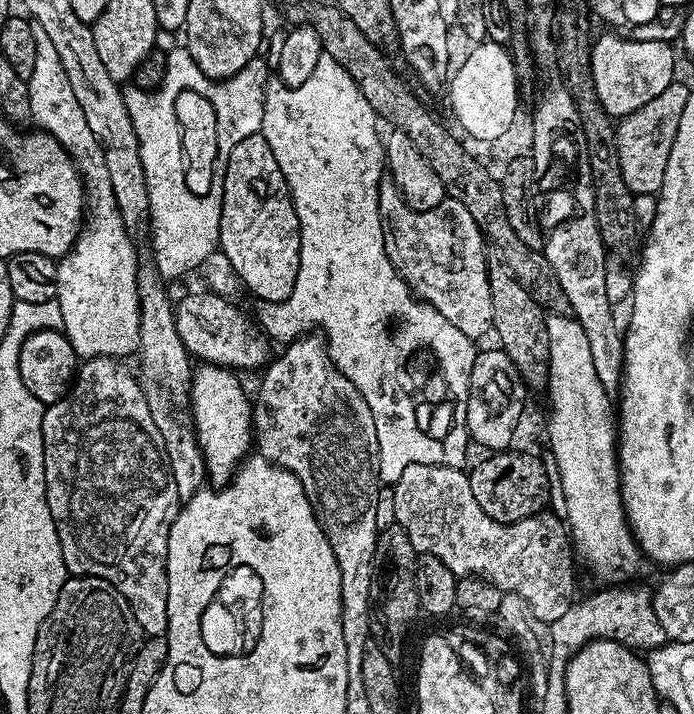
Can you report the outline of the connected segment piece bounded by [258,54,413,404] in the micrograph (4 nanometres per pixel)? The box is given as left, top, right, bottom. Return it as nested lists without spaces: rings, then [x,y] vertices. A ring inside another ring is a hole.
[[[321,54],[318,58],[318,66],[314,66],[314,74],[310,74],[310,78],[306,78],[306,82],[302,82],[302,86],[297,88],[288,88],[279,78],[269,79],[268,85],[264,88],[262,135],[266,138],[270,150],[274,150],[274,154],[278,158],[278,166],[286,178],[288,193],[292,196],[292,205],[294,205],[298,214],[298,222],[300,223],[300,269],[290,298],[277,304],[261,307],[258,324],[269,341],[281,340],[281,345],[284,346],[313,330],[319,330],[326,337],[328,356],[334,362],[337,370],[359,392],[372,392],[372,400],[376,400],[376,404],[380,404],[380,400],[384,400],[384,396],[388,396],[388,388],[376,388],[376,384],[386,378],[384,364],[380,364],[380,356],[384,356],[384,348],[380,348],[380,344],[376,344],[376,332],[384,332],[384,328],[376,328],[376,320],[380,320],[380,316],[388,316],[388,308],[392,308],[392,304],[400,304],[400,300],[409,300],[413,293],[404,283],[402,277],[393,270],[390,258],[384,249],[384,235],[380,225],[380,182],[386,172],[386,161],[382,132],[380,136],[376,124],[378,125],[376,111],[370,106],[370,102],[366,102],[366,98],[362,98],[362,90],[358,90],[354,78],[350,78],[348,71],[342,66],[338,66],[338,62],[334,62],[334,58]]]

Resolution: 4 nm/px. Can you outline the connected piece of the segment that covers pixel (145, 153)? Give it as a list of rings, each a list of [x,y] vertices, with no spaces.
[[[184,46],[171,49],[168,52],[168,69],[164,75],[164,81],[160,83],[158,90],[145,90],[133,87],[130,92],[130,111],[134,130],[138,134],[140,143],[140,157],[144,173],[148,179],[148,206],[150,209],[150,225],[152,224],[152,252],[156,255],[155,271],[161,277],[180,276],[187,268],[196,267],[204,260],[204,280],[209,289],[217,296],[225,298],[235,297],[238,281],[236,271],[230,266],[230,258],[217,250],[220,243],[220,213],[215,199],[195,196],[190,194],[184,177],[184,151],[182,150],[182,138],[178,118],[174,114],[174,102],[178,102],[178,94],[184,92],[184,84],[188,84],[188,60],[191,55]]]

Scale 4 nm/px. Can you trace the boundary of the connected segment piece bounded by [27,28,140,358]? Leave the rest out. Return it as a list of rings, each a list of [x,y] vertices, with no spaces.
[[[36,28],[36,45],[38,58],[34,62],[34,74],[27,80],[30,90],[30,110],[32,120],[37,129],[43,130],[66,149],[76,163],[76,168],[84,182],[86,197],[86,224],[88,228],[79,229],[80,237],[73,248],[69,247],[59,257],[56,265],[56,299],[55,307],[60,307],[62,331],[72,344],[77,357],[111,356],[125,358],[137,351],[140,343],[140,290],[138,287],[138,267],[136,268],[136,252],[132,249],[132,240],[124,219],[120,217],[120,208],[116,205],[114,190],[110,186],[110,174],[106,170],[104,151],[90,134],[90,126],[86,126],[86,114],[82,114],[82,106],[78,106],[78,98],[74,98],[74,90],[70,90],[70,82],[66,78],[66,70],[62,70],[62,62],[58,58],[58,50],[54,50],[54,42],[50,42],[46,30]]]

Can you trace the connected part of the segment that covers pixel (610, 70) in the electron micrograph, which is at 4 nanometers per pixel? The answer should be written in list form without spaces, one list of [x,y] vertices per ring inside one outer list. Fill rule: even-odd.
[[[600,36],[594,40],[592,50],[592,75],[596,78],[596,89],[602,106],[613,118],[634,114],[650,98],[658,98],[666,86],[676,79],[676,56],[672,44],[666,42],[642,42],[620,36]]]

